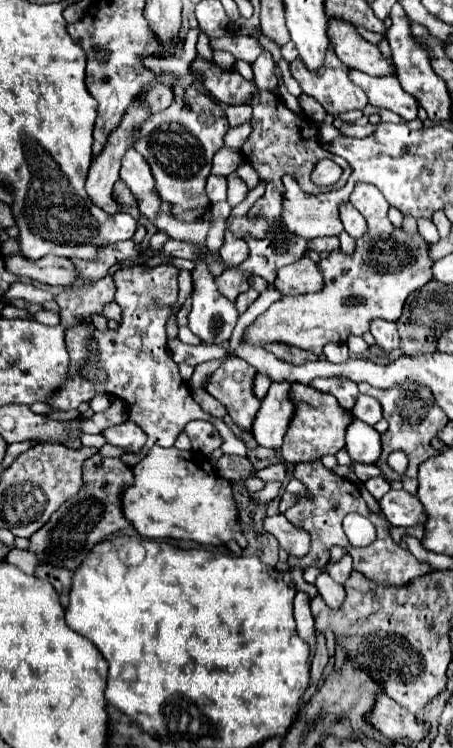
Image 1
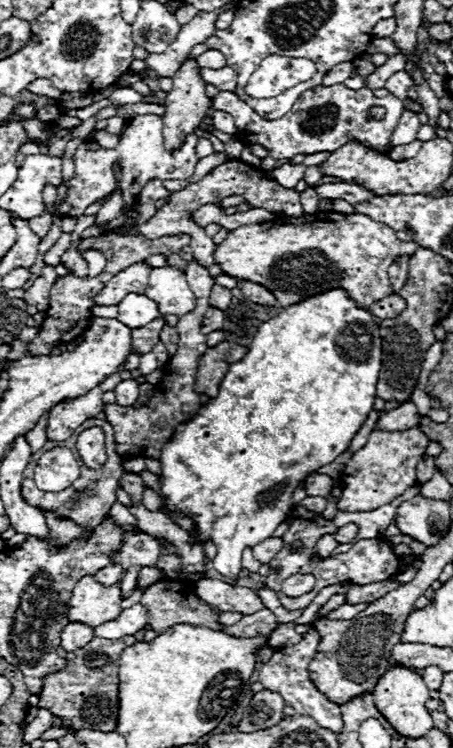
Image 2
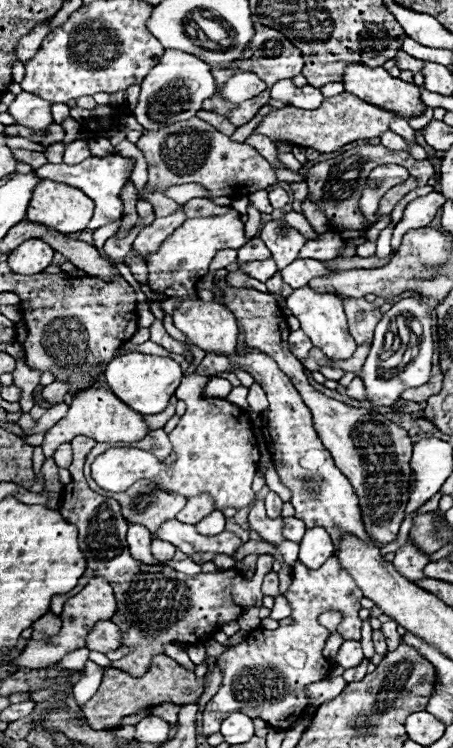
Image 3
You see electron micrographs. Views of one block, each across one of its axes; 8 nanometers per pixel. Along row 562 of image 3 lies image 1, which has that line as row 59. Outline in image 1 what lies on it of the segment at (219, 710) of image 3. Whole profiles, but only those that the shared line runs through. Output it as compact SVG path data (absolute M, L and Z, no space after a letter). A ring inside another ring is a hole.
M328 46L328 50L326 50L322 70L316 70L316 72L306 70L306 66L302 66L300 58L292 62L292 76L302 86L302 92L306 96L312 96L316 102L320 102L328 114L342 114L342 112L348 112L348 110L362 110L368 104L368 98L366 98L364 90L360 86L354 86L354 82L350 82L348 72L350 72L350 68L344 62L338 60L332 46Z

